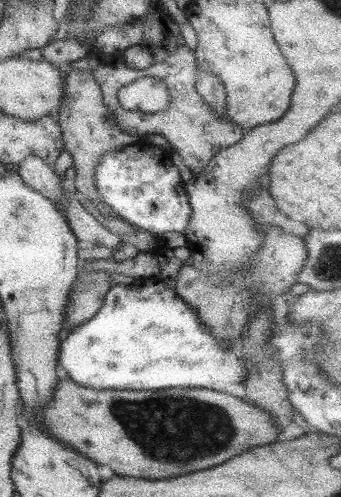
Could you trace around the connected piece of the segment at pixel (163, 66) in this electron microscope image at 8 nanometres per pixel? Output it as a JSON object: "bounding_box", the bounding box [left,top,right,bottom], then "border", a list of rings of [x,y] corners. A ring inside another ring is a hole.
{"bounding_box":[59,9,244,176],"border":[[[156,9],[143,19],[143,34],[141,40],[153,56],[153,65],[143,69],[134,69],[125,66],[121,58],[105,56],[105,62],[93,58],[97,66],[89,66],[87,58],[81,58],[59,68],[60,74],[65,77],[72,68],[90,72],[97,81],[102,92],[102,103],[111,111],[117,126],[131,137],[140,135],[159,134],[170,144],[170,153],[177,153],[192,172],[192,176],[199,174],[212,156],[221,149],[235,144],[244,135],[239,126],[231,123],[221,116],[215,116],[210,108],[202,102],[200,94],[196,91],[195,81],[198,75],[196,56],[185,45],[180,33],[180,27],[172,21],[161,9]],[[152,76],[163,81],[170,94],[168,108],[154,114],[126,111],[118,103],[117,91],[123,85],[133,82],[136,78]]]}

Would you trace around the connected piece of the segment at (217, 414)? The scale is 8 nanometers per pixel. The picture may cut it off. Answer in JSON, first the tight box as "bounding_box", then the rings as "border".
{"bounding_box":[33,379,277,481],"border":[[[66,379],[63,381],[57,380],[55,385],[55,391],[53,391],[53,397],[49,403],[45,403],[41,409],[39,409],[39,420],[33,420],[33,422],[41,422],[41,426],[51,434],[55,436],[57,442],[73,448],[75,452],[83,454],[87,458],[91,458],[93,462],[97,464],[105,464],[111,468],[111,473],[119,475],[120,477],[133,477],[138,479],[145,479],[149,481],[157,481],[161,479],[169,479],[170,477],[185,476],[197,472],[198,470],[205,470],[212,466],[223,464],[226,460],[237,457],[244,453],[247,449],[255,446],[261,446],[263,444],[269,444],[277,438],[277,429],[271,426],[271,416],[269,413],[251,405],[243,399],[238,399],[226,392],[214,392],[209,389],[190,389],[190,388],[170,388],[159,390],[97,390],[91,388],[85,388],[73,383],[73,381]]]}

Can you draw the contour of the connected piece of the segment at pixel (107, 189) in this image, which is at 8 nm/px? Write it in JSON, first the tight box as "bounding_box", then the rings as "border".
{"bounding_box":[95,142,190,234],"border":[[[149,142],[135,143],[110,150],[97,163],[95,190],[118,216],[128,224],[150,234],[183,233],[190,221],[190,204],[179,171],[167,150]]]}

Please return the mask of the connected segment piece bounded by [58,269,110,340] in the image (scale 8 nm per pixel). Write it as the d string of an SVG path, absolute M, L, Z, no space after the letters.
M80 272L78 273L77 281L74 283L71 293L73 293L73 301L66 306L64 314L64 324L62 330L58 334L60 340L70 333L66 329L65 321L71 320L74 328L91 318L103 302L103 295L110 288L108 283L108 274L99 272Z

